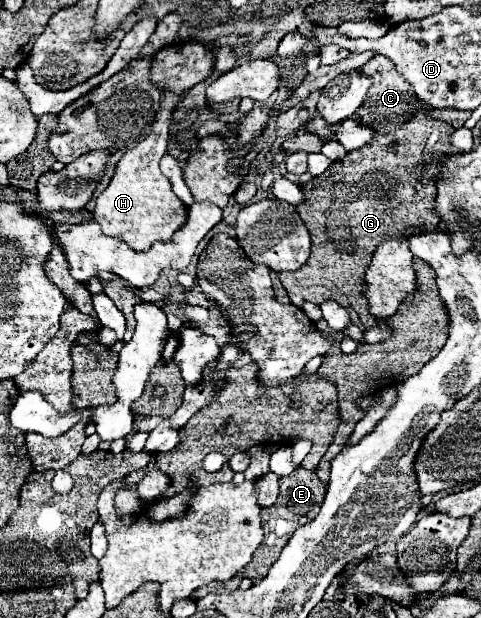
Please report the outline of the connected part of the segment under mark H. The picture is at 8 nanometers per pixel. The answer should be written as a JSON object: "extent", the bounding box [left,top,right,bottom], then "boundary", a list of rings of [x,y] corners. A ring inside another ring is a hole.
{"extent":[94,92,186,250],"boundary":[[[166,92],[162,106],[156,114],[156,124],[152,132],[130,152],[122,156],[116,166],[116,172],[108,184],[108,188],[98,196],[94,220],[100,224],[102,232],[108,236],[122,238],[134,250],[150,250],[152,242],[156,240],[170,240],[172,234],[186,222],[186,206],[174,196],[170,182],[160,172],[160,158],[166,154],[168,146],[168,128],[172,122],[174,108],[182,94]]]}

